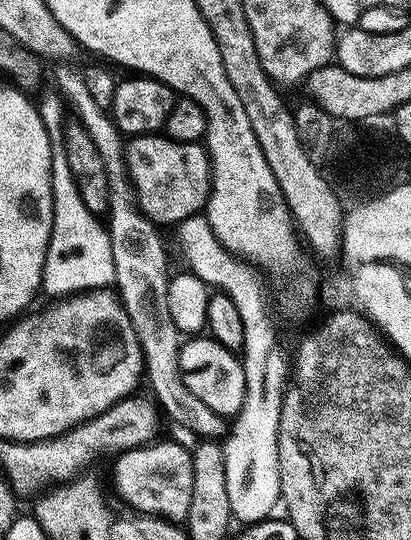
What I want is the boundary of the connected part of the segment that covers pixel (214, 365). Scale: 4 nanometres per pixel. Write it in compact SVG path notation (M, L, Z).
M193 338L181 346L181 370L185 385L199 402L224 418L236 418L246 411L249 399L247 368L234 353L212 338Z

